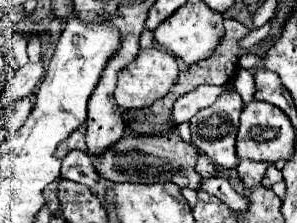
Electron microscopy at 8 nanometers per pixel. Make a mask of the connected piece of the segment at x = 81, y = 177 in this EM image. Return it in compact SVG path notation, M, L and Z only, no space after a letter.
M71 150L65 158L63 158L63 164L61 164L61 176L67 178L67 180L75 180L75 182L81 182L85 186L93 186L99 178L97 170L93 168L91 164L91 158L87 156L87 152L81 152L81 150Z

